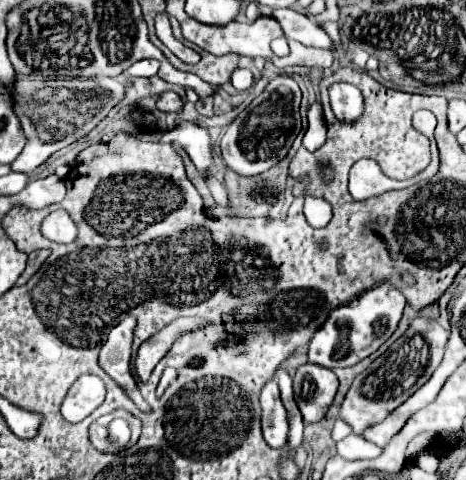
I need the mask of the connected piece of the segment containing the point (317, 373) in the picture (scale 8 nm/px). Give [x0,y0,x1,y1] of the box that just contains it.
[293,363,337,423]

